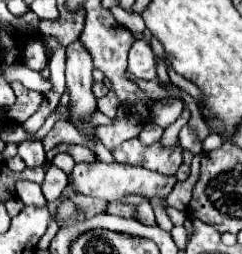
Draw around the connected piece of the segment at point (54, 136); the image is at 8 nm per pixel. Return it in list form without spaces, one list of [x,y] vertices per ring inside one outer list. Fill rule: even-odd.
[[[58,121],[51,131],[41,139],[41,143],[43,143],[43,147],[45,147],[45,153],[51,151],[57,143],[61,142],[81,144],[89,149],[93,149],[93,151],[97,153],[97,159],[99,159],[99,161],[113,163],[113,155],[105,149],[105,145],[103,145],[100,140],[94,141],[83,136],[69,121]]]

